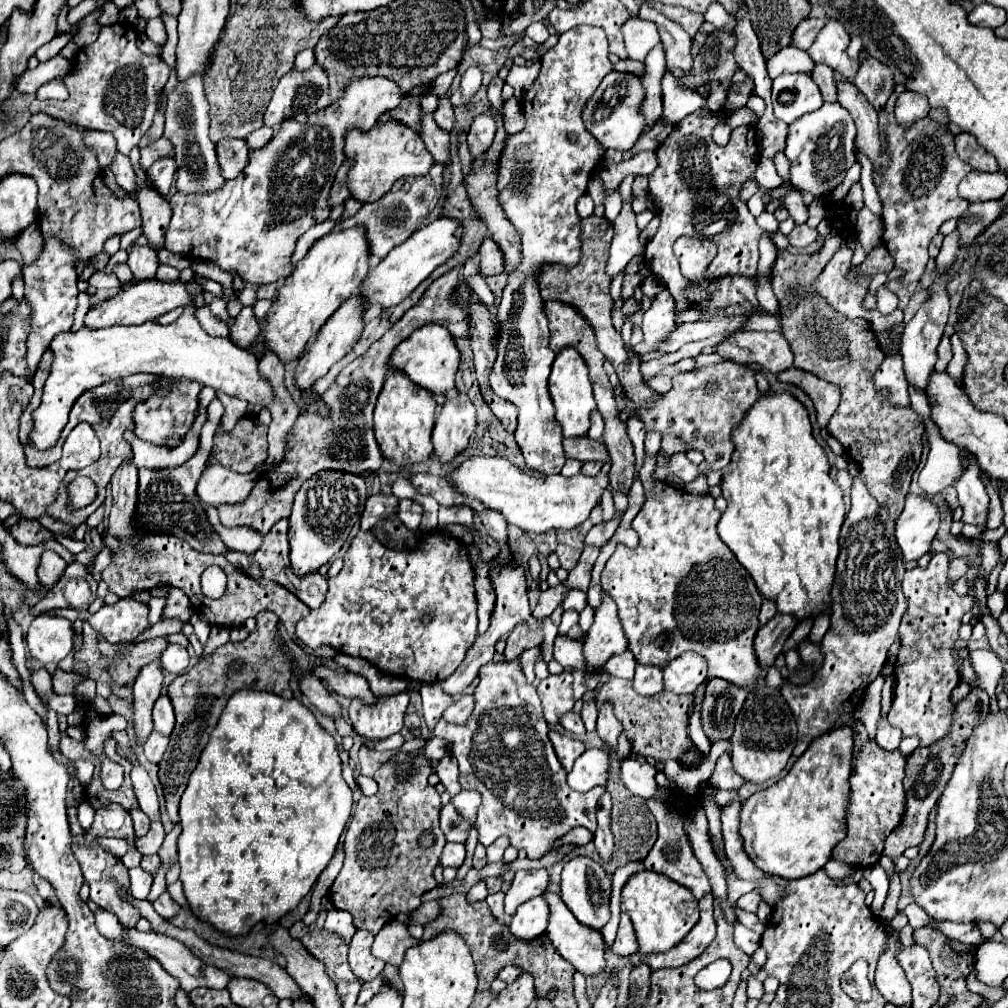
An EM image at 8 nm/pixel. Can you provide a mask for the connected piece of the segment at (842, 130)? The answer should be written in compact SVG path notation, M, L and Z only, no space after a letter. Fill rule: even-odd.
M838 102L824 104L816 112L790 124L786 150L790 160L790 182L800 192L810 192L814 198L822 198L824 190L834 190L846 176L848 168L856 162L854 158L856 126L850 112Z

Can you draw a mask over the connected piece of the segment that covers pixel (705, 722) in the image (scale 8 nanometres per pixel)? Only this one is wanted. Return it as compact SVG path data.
M718 678L708 682L700 710L700 720L710 744L718 740L730 740L734 732L736 716L744 700L746 700L746 692L732 682L724 682Z

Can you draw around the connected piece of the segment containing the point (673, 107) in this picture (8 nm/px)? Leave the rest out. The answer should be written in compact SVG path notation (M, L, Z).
M670 72L662 78L662 100L666 124L678 124L684 116L706 106L706 100L698 92L676 88L676 78Z

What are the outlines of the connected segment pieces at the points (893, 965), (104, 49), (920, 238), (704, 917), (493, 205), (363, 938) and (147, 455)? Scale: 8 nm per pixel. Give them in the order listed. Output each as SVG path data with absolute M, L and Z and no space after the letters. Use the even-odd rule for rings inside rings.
M898 932L890 934L888 946L890 946L888 952L880 958L878 968L876 968L876 988L886 998L886 1002L894 1006L908 1006L912 1000L912 990L910 990L908 980L900 972L900 964L894 954L894 950L902 948Z
M128 24L104 26L98 40L78 52L72 70L64 78L64 84L70 92L68 100L34 100L30 112L46 112L58 120L78 124L86 130L110 132L118 142L118 152L130 154L130 150L152 126L156 90L166 84L170 74L168 64L162 58L142 54L136 46L136 40L138 32Z
M928 116L916 120L912 126L888 124L884 152L890 156L888 168L884 168L884 172L872 172L882 202L882 244L892 254L896 268L906 272L900 278L902 284L910 284L920 280L928 262L928 244L940 224L958 218L968 208L968 202L958 196L958 184L972 168L958 158L954 134L948 126L942 126Z
M706 894L700 900L700 920L692 928L692 934L688 934L688 938L684 938L684 942L680 942L680 946L674 946L672 950L668 950L664 954L632 954L630 956L632 968L640 966L640 964L646 964L650 968L650 972L656 972L656 970L662 970L662 968L684 966L686 962L690 962L698 954L702 954L702 950L716 936L716 922L714 922L712 902L714 902L712 894Z
M462 128L458 132L458 156L460 156L460 164L462 164L462 174L464 174L464 186L468 190L468 198L472 202L472 206L476 208L476 212L480 214L480 218L484 220L484 224L488 226L488 232L490 232L490 238L496 240L498 248L502 250L504 254L504 272L512 272L516 270L516 266L520 266L520 232L512 226L512 222L506 218L500 202L498 202L498 190L496 190L496 178L498 178L498 162L494 164L488 164L488 166L480 166L478 172L472 170L472 164L474 164L474 158L468 150L468 144L466 144L466 134L468 130Z
M358 930L350 942L348 962L350 962L350 968L356 974L356 978L362 982L374 980L376 976L380 976L380 972L384 968L384 962L374 958L370 952L372 942L374 942L374 936L368 930Z
M200 406L192 432L174 450L152 446L152 444L136 438L132 432L128 432L126 440L132 446L132 452L134 452L132 460L134 460L134 464L138 468L176 468L176 466L180 466L182 462L186 462L196 452L196 442L200 438L200 430L202 430L204 422L206 422L206 408Z

